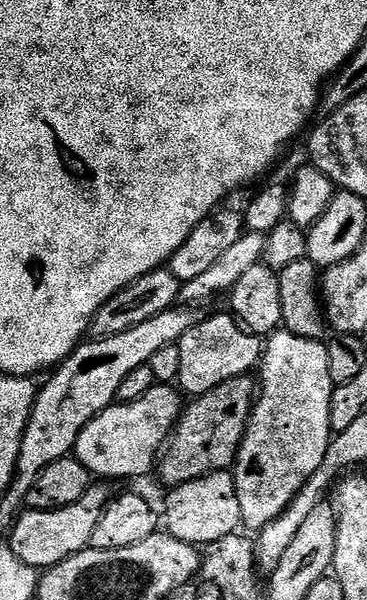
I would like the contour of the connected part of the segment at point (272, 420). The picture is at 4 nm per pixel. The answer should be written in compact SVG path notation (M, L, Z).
M277 331L267 338L262 364L258 374L262 384L258 389L259 400L255 402L248 427L244 430L244 441L236 457L234 476L236 490L242 507L241 522L253 531L265 529L302 491L302 487L322 467L326 451L334 436L330 423L330 403L332 402L332 376L330 375L330 355L323 340L303 338L287 331Z

